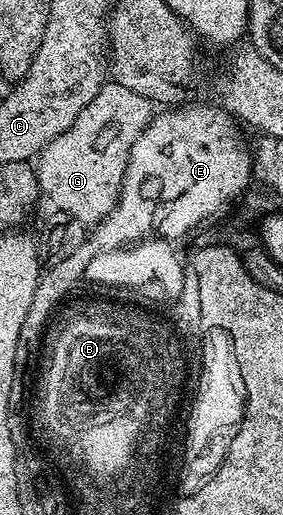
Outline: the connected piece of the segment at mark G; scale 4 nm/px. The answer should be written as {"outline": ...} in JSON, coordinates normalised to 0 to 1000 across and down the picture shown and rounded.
{"outline":[[[410,159],[371,161],[254,245],[127,305],[131,353],[155,386],[163,381],[201,412],[279,423],[307,439],[353,435],[413,402],[463,283],[544,223],[541,196],[505,183]]]}

